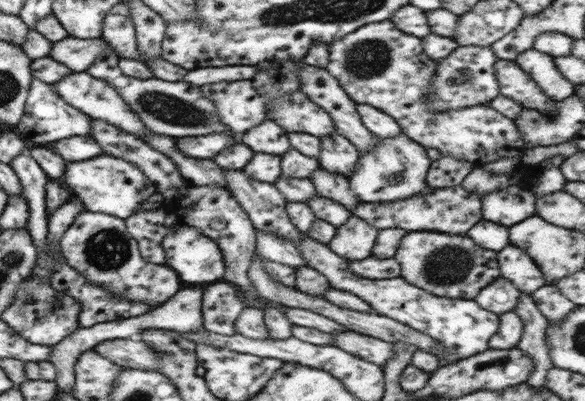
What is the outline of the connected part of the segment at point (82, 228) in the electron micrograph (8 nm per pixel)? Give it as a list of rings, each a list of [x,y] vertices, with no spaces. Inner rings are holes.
[[[84,211],[73,221],[60,239],[62,257],[91,283],[103,287],[113,297],[127,302],[161,305],[180,291],[183,283],[177,272],[167,265],[147,263],[139,251],[137,240],[127,233],[124,220],[113,215]]]

